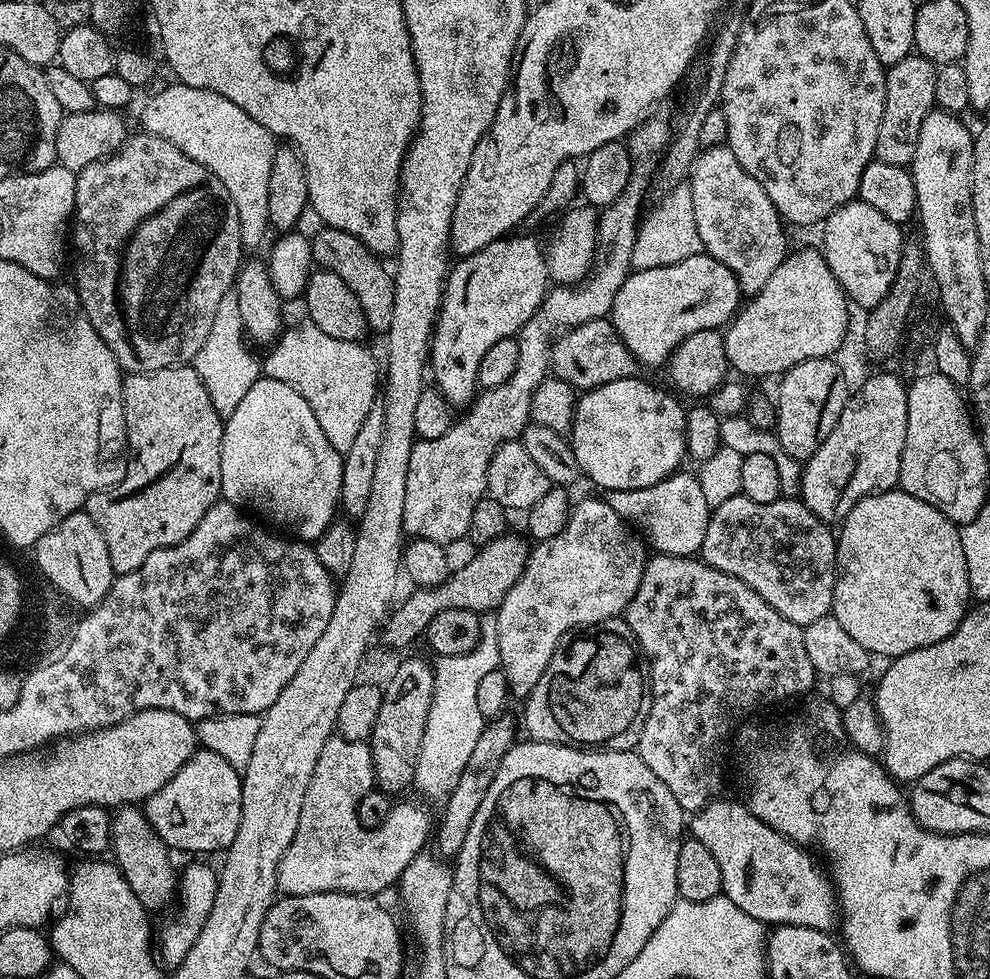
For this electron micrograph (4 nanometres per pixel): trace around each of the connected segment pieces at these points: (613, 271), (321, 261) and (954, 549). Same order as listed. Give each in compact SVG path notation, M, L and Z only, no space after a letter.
M645 119L639 126L633 128L627 137L626 147L628 155L632 158L632 176L615 202L607 205L599 213L596 222L596 258L588 275L581 283L553 287L545 295L540 308L530 318L530 322L526 322L526 326L520 328L515 337L518 342L518 370L514 370L510 379L502 382L502 386L483 389L467 409L468 416L462 417L461 420L459 417L452 428L446 430L446 434L442 434L442 438L417 439L416 445L410 450L410 470L406 470L406 510L404 511L404 531L409 537L438 542L445 546L451 546L455 540L463 541L467 537L471 514L488 491L488 467L494 454L506 442L520 440L524 428L530 422L534 390L538 390L541 382L549 379L550 376L552 345L556 337L570 328L576 328L582 322L603 320L611 313L618 289L622 287L622 282L626 282L628 273L633 271L631 254L634 251L642 213L645 211L644 195L648 192L648 179L651 181L657 175L661 157L667 150L668 141L672 139L674 133L669 122L667 124L664 120L652 119Z
M329 228L323 230L312 241L312 259L323 271L338 274L346 286L358 298L362 306L362 314L368 319L368 327L373 333L387 333L390 318L394 315L394 294L396 282L391 271L384 269L385 261L371 252L359 238L346 230Z
M903 490L891 492L875 492L872 496L862 498L846 514L846 518L839 525L838 539L836 541L836 585L834 586L834 602L831 615L842 622L846 634L858 642L873 657L888 656L895 658L902 654L910 654L910 650L922 650L926 646L934 646L934 642L942 642L947 636L953 636L964 620L964 613L970 608L970 578L966 574L966 554L962 554L962 538L960 528L947 520L930 502L922 502L922 498L914 498L914 494Z

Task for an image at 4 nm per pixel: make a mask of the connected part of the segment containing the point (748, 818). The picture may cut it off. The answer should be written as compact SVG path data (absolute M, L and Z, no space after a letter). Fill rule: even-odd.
M717 798L711 800L704 809L695 813L690 820L691 839L702 842L722 869L723 895L738 906L738 910L746 910L750 918L761 920L766 926L806 926L814 930L828 932L838 924L838 901L835 887L825 869L812 861L807 847L795 844L790 838L778 834L766 822L759 820L747 803L736 800Z

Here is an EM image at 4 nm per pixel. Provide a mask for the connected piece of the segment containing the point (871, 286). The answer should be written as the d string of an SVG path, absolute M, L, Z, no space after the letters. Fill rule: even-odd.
M857 198L831 212L822 221L823 228L822 251L845 296L861 310L878 306L878 302L886 298L894 282L900 255L906 243L906 237L900 233L903 232L901 225L890 222L886 214L881 214L879 210L874 210L874 206Z

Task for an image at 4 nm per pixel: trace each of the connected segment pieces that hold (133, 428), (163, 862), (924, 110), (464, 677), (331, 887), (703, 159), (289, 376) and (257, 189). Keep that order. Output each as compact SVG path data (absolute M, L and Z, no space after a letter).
M177 366L175 368L167 368L166 370L134 372L125 375L124 421L126 422L126 434L128 435L128 469L126 474L112 488L90 494L86 505L88 517L96 522L96 525L100 527L102 534L106 538L106 550L110 550L112 571L116 574L129 572L138 566L142 566L142 562L146 562L146 558L150 558L150 554L154 554L154 550L169 548L185 540L194 530L194 526L198 526L198 522L202 522L202 518L206 518L206 510L210 510L210 506L214 506L217 500L221 499L220 487L222 486L222 434L224 433L224 420L218 414L218 410L214 410L214 402L210 402L210 394L206 392L206 386L202 384L202 378L198 378L195 368L191 366Z
M121 806L115 809L110 852L111 855L116 855L114 863L126 878L130 890L149 913L156 914L159 908L167 909L175 901L178 895L178 872L177 869L172 869L173 853L162 842L154 826L150 826L143 807Z
M913 54L885 71L886 98L882 106L882 122L878 122L875 159L890 162L890 166L911 165L914 150L918 150L918 133L922 131L922 122L926 120L926 114L936 108L936 70L937 65L930 63L925 56Z
M492 614L481 615L480 647L465 656L436 656L434 674L434 698L430 714L426 718L426 734L422 734L422 750L418 754L415 787L421 788L432 800L443 801L454 790L466 762L478 746L486 719L477 705L478 682L482 676L500 668L498 650L498 626Z
M333 734L326 746L322 746L322 754L318 754L318 766L314 766L314 774L302 802L302 818L298 818L298 830L294 830L294 838L286 854L282 854L282 862L278 862L276 887L283 895L349 892L375 897L380 894L376 892L383 888L388 888L391 884L393 887L406 866L410 866L410 862L414 862L414 858L425 851L424 843L427 840L429 843L434 820L428 817L427 810L420 804L397 803L390 818L386 818L380 828L364 828L358 822L358 802L362 802L365 794L373 791L375 779L372 749L365 741L347 740L339 734Z
M708 146L696 156L690 171L690 185L694 196L694 217L698 226L702 246L709 256L718 258L722 266L730 266L732 273L738 278L740 291L744 294L755 294L766 286L770 274L782 266L790 251L788 236L784 233L785 221L780 212L770 202L766 190L746 170L742 170L742 162L734 158L734 150L726 146Z
M306 320L303 323L292 329L289 327L275 341L269 349L270 354L263 359L262 370L266 376L286 382L302 394L306 402L310 403L310 408L318 419L319 426L326 434L326 438L330 439L330 444L343 454L350 450L350 445L354 442L363 419L377 401L380 385L378 386L376 362L364 348L365 345L357 341L333 338L330 334L323 333L318 326L314 326L312 321Z
M172 82L169 88L154 93L145 102L144 109L140 112L139 127L143 131L149 132L151 136L166 138L166 142L178 146L178 150L182 150L182 154L186 154L190 158L194 158L194 162L206 166L206 170L210 170L210 174L214 174L214 178L218 178L222 182L222 186L226 186L226 190L238 210L240 240L245 249L251 250L263 242L264 235L270 232L268 211L266 210L270 199L270 162L278 147L271 132L266 131L258 122L254 122L254 118L250 118L250 114L246 114L246 110L242 110L242 106L234 106L234 102L230 102L230 98L222 98L222 94L217 92L186 86L179 82Z

